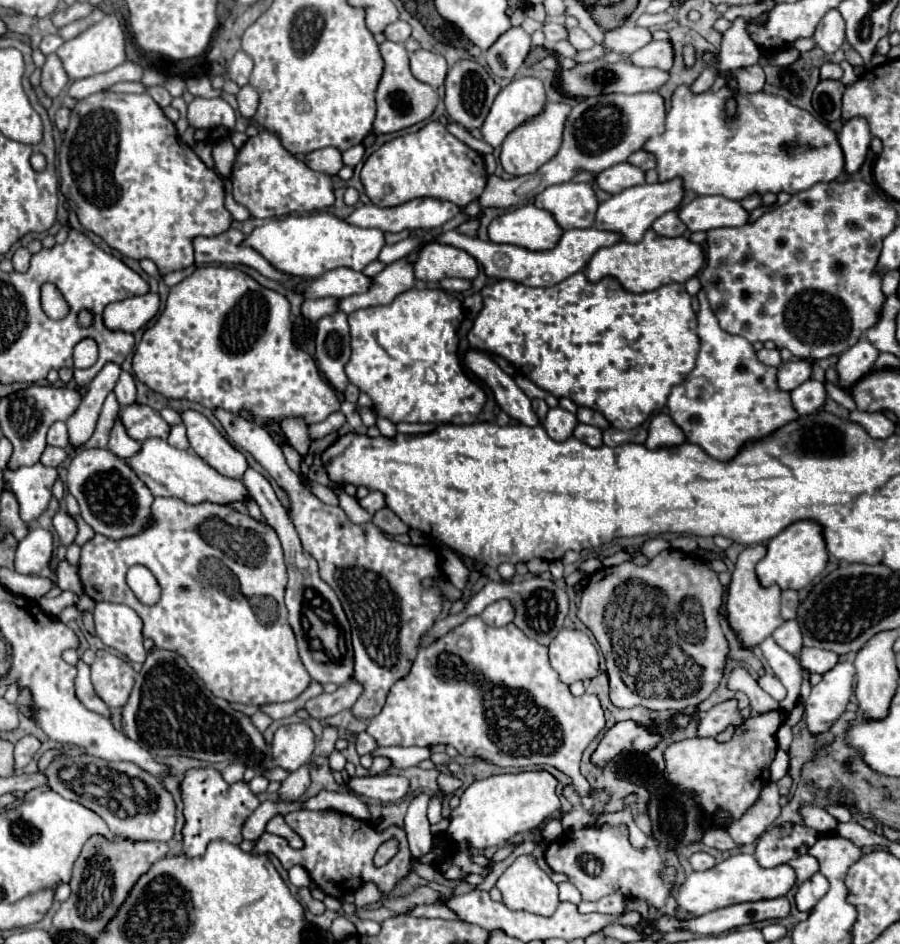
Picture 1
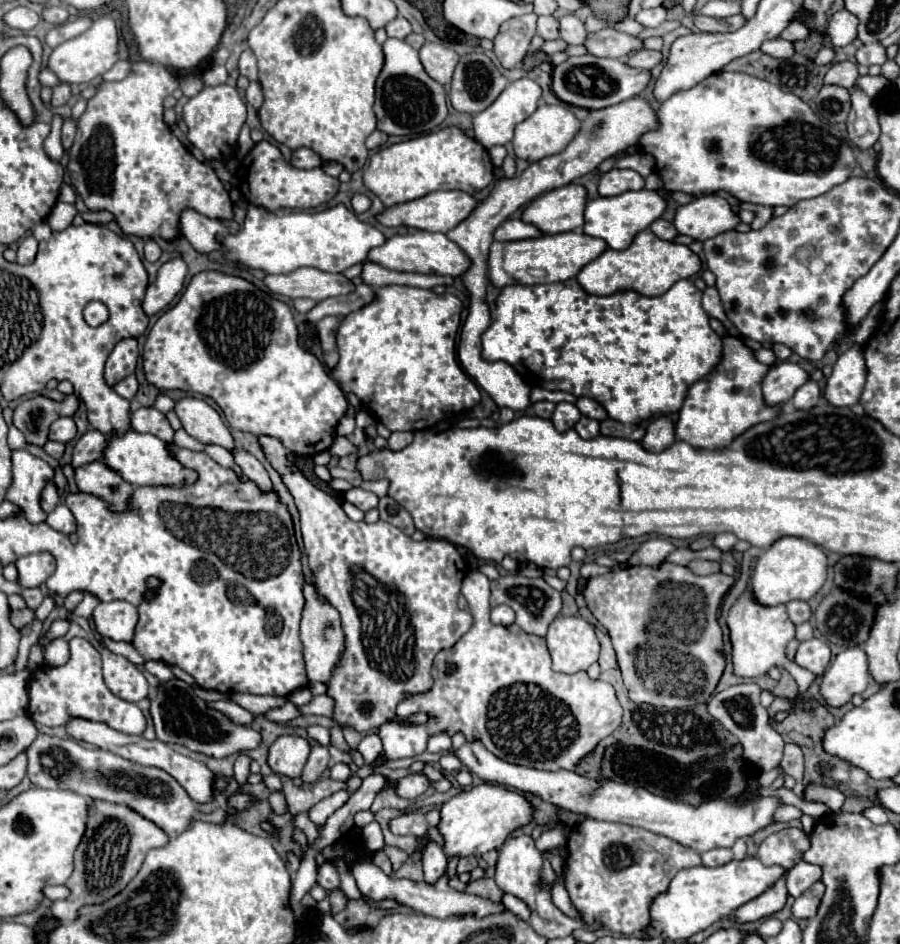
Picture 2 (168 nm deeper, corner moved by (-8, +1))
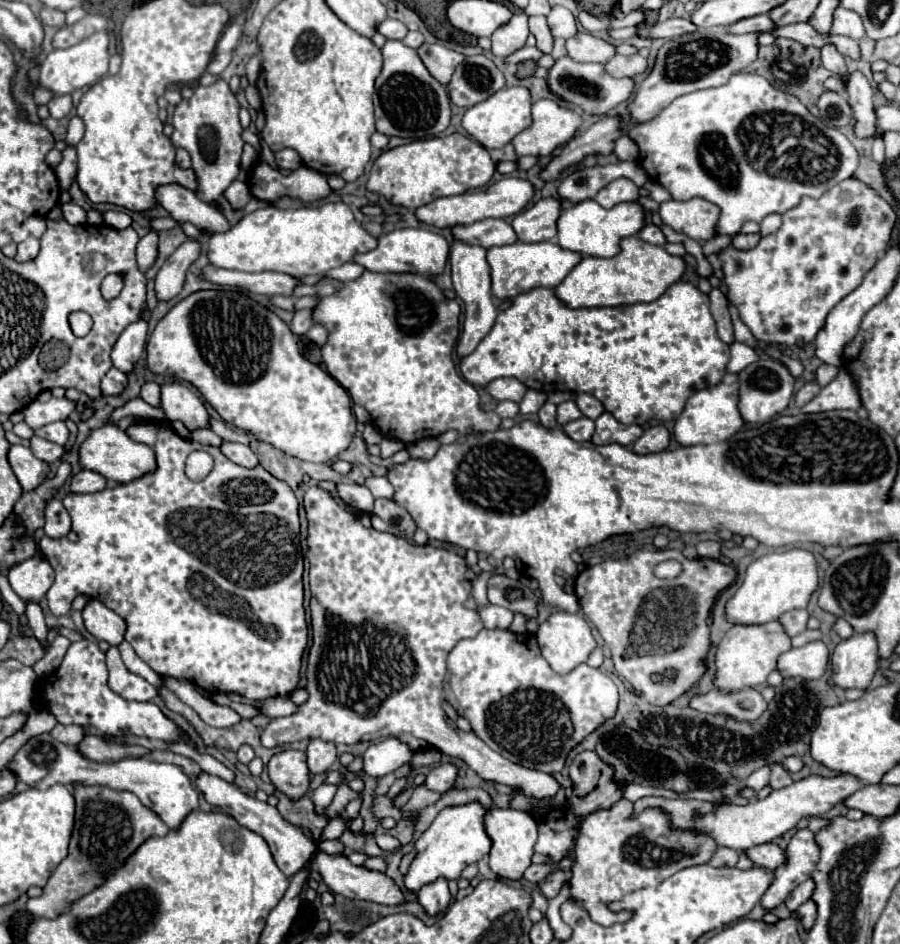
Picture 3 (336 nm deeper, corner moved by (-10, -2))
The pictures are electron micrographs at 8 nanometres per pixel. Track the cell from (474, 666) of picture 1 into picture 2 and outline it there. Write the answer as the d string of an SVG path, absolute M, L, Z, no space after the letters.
M479 570L465 576L463 596L469 602L469 610L475 618L471 630L449 650L437 654L433 664L435 686L427 694L407 696L399 706L399 716L409 716L413 712L427 712L429 722L423 726L403 726L397 722L387 722L379 728L379 738L383 742L383 758L411 758L425 750L427 738L437 732L463 732L467 740L481 740L497 758L531 766L537 770L575 770L579 760L587 756L605 736L609 736L621 724L621 704L609 682L591 680L587 672L577 674L557 674L551 670L551 656L543 638L525 634L517 624L495 626L489 620L489 578Z

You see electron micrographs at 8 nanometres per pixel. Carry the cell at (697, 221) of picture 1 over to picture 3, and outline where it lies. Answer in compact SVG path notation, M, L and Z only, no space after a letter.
M699 197L689 201L667 201L659 207L659 215L665 225L701 243L717 235L719 213L721 209L715 203Z

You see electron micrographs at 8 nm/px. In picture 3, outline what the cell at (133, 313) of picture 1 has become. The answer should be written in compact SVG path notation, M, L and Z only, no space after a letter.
M187 241L165 261L155 277L155 293L159 301L171 301L179 295L185 283L187 269L199 257L199 253L201 245L197 241Z

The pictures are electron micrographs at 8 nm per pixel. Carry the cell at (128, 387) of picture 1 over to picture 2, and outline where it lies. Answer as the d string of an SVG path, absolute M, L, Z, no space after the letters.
M131 374L131 376L123 378L123 380L119 380L119 382L113 386L113 390L115 390L119 396L123 396L125 400L131 400L131 398L135 396L135 392L137 392L137 380L135 380L135 374Z

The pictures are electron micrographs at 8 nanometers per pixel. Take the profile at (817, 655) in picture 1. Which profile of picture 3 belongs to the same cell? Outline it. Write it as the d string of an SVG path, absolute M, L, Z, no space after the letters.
M811 641L799 649L789 649L779 657L779 673L787 677L819 679L829 663L829 651L823 641Z

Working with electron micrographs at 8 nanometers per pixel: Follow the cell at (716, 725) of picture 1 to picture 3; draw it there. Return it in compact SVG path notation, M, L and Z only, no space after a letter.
M757 689L741 691L709 691L705 695L693 695L691 707L703 713L725 713L735 721L755 721L767 709L765 699Z

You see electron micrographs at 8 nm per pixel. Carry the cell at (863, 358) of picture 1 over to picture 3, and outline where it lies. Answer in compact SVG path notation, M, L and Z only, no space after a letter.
M839 367L837 377L821 389L821 393L811 399L803 411L805 413L821 413L821 411L833 411L833 409L853 409L857 411L861 407L859 401L859 389L855 385L855 379L851 373L847 373L845 367Z

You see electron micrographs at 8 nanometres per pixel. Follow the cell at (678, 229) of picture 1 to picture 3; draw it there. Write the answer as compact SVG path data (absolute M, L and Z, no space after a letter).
M647 223L647 225L639 231L639 239L647 241L647 243L653 243L653 245L659 245L659 247L663 247L663 245L667 243L663 231L661 231L657 225L653 225L653 223Z

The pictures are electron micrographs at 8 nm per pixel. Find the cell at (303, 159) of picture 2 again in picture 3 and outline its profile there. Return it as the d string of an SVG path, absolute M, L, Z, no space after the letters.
M283 149L283 151L277 151L275 153L275 161L281 169L289 169L289 171L295 171L303 165L299 153L295 153L295 149Z

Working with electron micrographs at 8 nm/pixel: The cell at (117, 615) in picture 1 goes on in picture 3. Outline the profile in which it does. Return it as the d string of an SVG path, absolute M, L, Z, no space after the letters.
M91 599L85 609L83 609L83 621L87 631L95 637L95 639L103 639L109 645L119 645L125 637L125 629L127 629L127 621L117 615L113 609L105 607L101 601Z

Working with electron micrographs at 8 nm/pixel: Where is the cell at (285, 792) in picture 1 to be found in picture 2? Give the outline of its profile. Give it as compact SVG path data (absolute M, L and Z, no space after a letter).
M313 746L311 754L309 754L309 760L307 760L307 764L303 768L303 774L301 774L303 782L305 784L315 782L325 772L327 762L329 762L329 750L325 746Z

